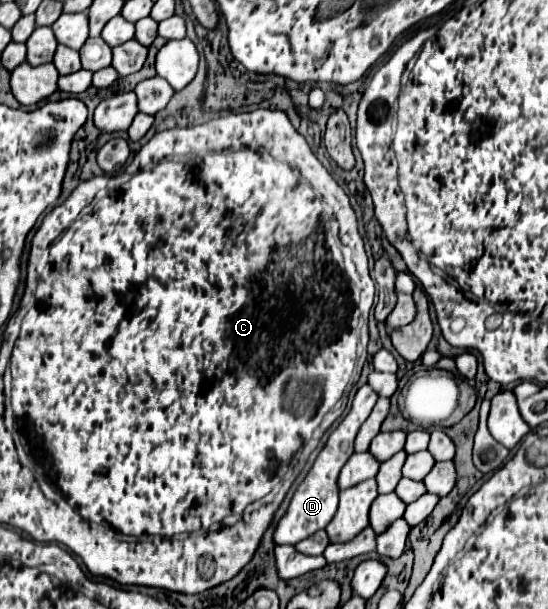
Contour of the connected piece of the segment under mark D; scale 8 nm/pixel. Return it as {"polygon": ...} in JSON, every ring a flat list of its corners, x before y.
{"polygon":[[364,385,356,391,356,397,352,401,352,407,348,411,348,415,340,421,340,425,330,433,326,445,322,447,322,451,318,453,316,461,312,463,310,471,306,473,304,481,298,485,296,493,290,499,290,505,284,513,284,517,278,521,276,529,274,529,274,543,276,545,296,545,298,541,310,537,312,533,316,533,318,529,324,529,330,519,336,513,338,507,338,473,342,469,342,465,348,461,348,457,354,453,354,437,358,433,358,427,366,421,366,417,370,415,374,403,376,403,378,395,374,393,372,387]]}

